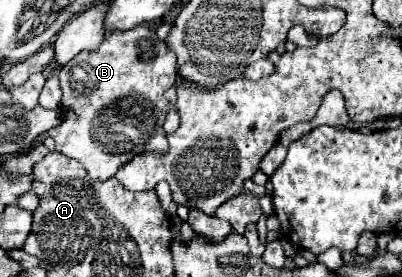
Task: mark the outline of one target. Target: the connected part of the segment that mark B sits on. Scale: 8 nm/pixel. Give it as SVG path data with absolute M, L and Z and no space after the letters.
M138 25L130 31L114 31L106 35L102 45L96 51L82 51L72 61L60 67L58 79L62 87L62 123L48 131L48 135L56 141L56 151L66 157L76 159L92 179L108 179L112 177L122 163L130 159L132 147L134 155L140 151L166 151L168 141L162 131L166 119L166 99L164 91L176 83L178 63L174 53L166 47L162 39L158 39L156 31Z

